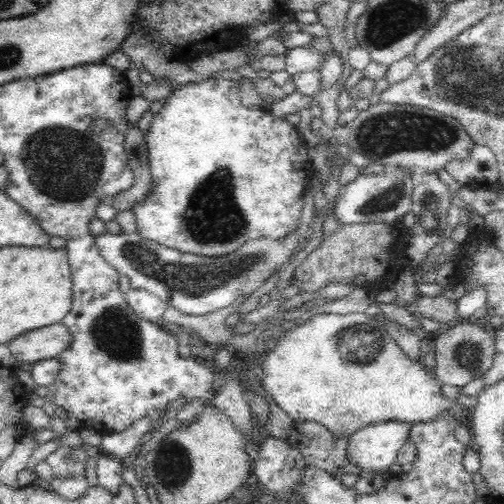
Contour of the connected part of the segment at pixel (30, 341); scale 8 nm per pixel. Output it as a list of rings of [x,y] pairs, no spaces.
[[[62,323],[26,332],[12,340],[7,346],[19,364],[57,359],[70,347],[73,337]]]

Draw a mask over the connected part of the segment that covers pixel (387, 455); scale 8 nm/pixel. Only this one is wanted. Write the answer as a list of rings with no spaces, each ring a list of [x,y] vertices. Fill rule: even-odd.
[[[389,421],[360,428],[348,437],[346,457],[363,474],[388,469],[397,462],[397,452],[409,438],[408,423]]]

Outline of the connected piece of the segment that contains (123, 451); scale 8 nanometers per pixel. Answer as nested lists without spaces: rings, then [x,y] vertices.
[[[143,417],[122,432],[102,435],[101,450],[122,463],[122,460],[132,452],[134,447],[142,443],[142,436],[151,431],[152,420],[150,417]]]

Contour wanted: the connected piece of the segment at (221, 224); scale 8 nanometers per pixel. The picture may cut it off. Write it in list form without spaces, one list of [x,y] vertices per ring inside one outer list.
[[[217,79],[202,80],[202,82],[188,82],[184,86],[178,86],[172,90],[170,96],[163,102],[160,111],[153,115],[149,129],[144,133],[144,139],[148,143],[148,162],[150,165],[150,194],[134,204],[132,212],[136,215],[136,231],[142,238],[151,240],[173,248],[180,252],[200,256],[224,256],[242,248],[246,242],[256,238],[271,238],[278,240],[286,234],[295,232],[299,225],[300,212],[304,204],[304,194],[310,181],[311,166],[308,163],[307,146],[300,140],[297,127],[288,123],[284,118],[278,118],[265,109],[250,109],[242,105],[239,91],[242,85],[235,80]]]

